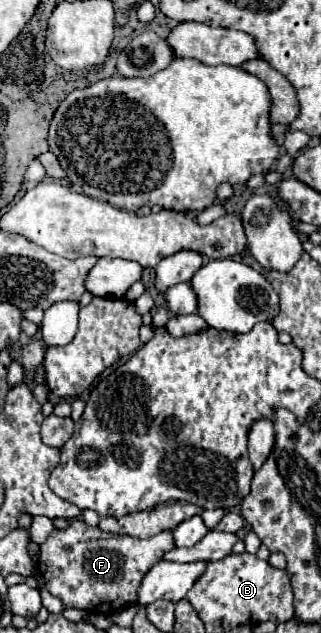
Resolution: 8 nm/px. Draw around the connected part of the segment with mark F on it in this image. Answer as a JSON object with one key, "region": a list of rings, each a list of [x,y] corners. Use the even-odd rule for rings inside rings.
{"region":[[[73,519],[67,529],[55,529],[41,545],[39,573],[47,581],[49,593],[59,597],[65,607],[109,615],[137,601],[137,587],[143,573],[147,573],[147,569],[173,547],[171,531],[161,531],[147,539],[135,539],[129,535],[111,535],[99,527],[87,525],[83,519]]]}

